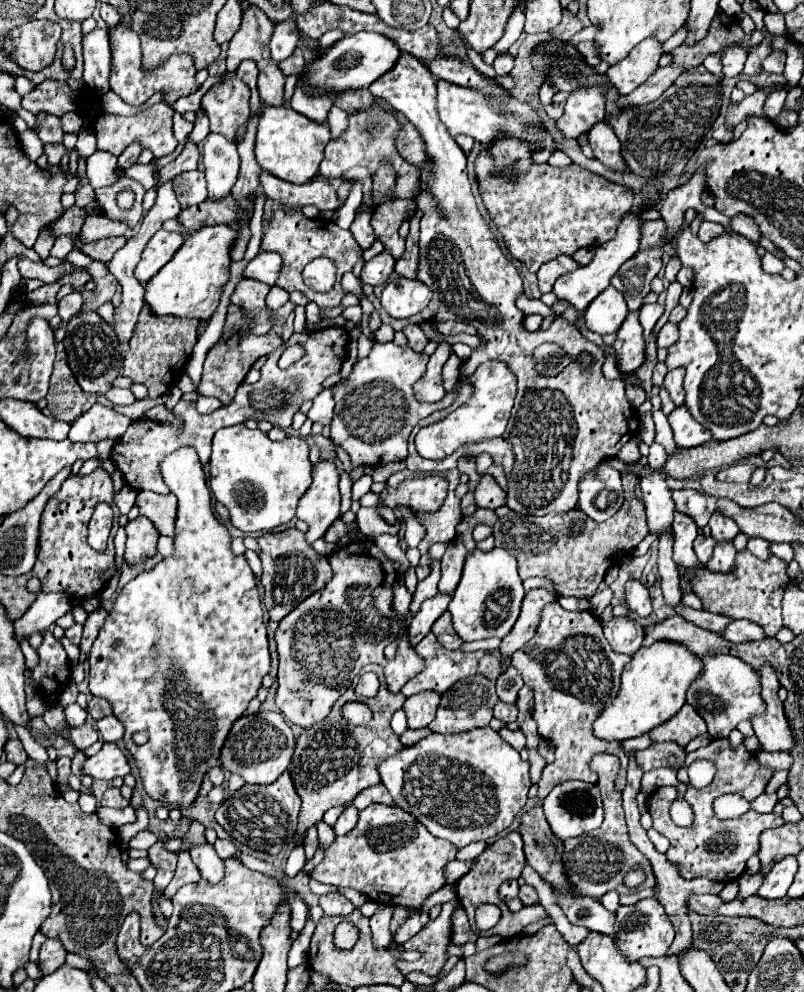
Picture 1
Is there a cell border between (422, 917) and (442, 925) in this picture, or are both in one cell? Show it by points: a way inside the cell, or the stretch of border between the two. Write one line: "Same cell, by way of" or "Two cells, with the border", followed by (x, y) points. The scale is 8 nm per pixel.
Two cells, with the border (402, 946), (430, 921)

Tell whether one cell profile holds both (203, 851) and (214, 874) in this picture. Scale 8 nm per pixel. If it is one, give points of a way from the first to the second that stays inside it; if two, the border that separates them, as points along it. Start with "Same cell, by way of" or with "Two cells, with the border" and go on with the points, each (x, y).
Same cell, by way of (208, 863)

